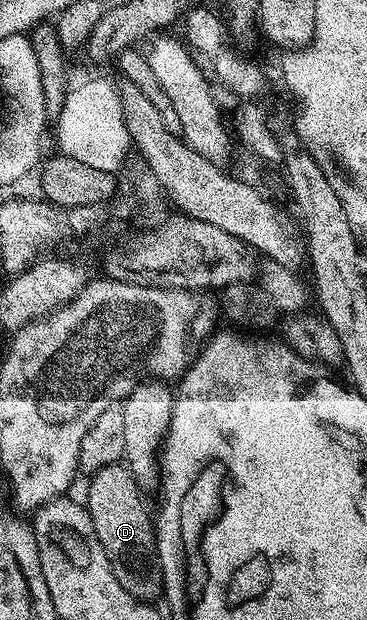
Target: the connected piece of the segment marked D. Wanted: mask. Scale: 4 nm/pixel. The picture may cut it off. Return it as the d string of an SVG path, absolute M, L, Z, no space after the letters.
M123 463L110 467L102 467L91 474L88 485L88 501L86 508L94 523L94 531L98 543L106 551L106 559L110 559L110 567L114 571L114 579L130 591L137 601L155 602L161 596L164 580L160 578L160 563L156 559L156 538L154 521L150 509L144 506L142 491L134 479L134 475Z

